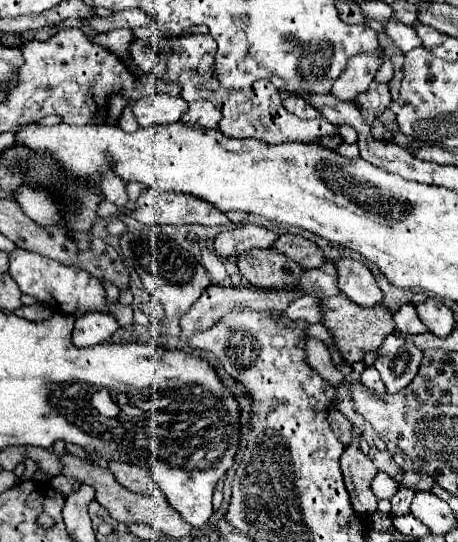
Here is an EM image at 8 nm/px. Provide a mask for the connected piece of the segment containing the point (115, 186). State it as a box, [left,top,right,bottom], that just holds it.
[100,172,128,216]

